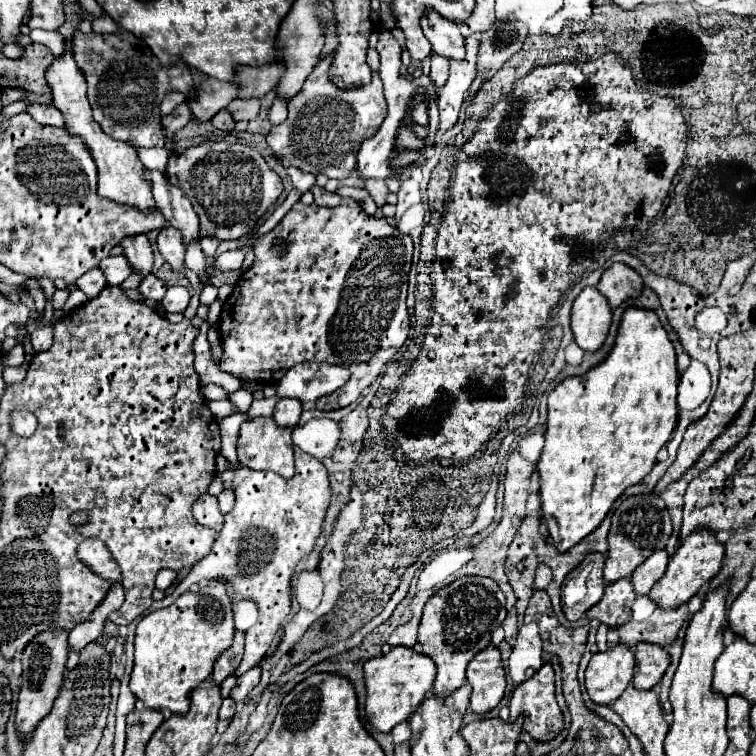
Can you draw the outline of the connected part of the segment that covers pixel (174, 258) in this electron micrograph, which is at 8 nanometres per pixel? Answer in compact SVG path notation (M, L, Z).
M166 226L158 234L158 252L172 266L174 272L184 274L184 246L180 240L180 232L176 228Z

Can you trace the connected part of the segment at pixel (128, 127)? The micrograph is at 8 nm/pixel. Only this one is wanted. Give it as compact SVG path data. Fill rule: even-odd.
M76 30L72 44L74 58L88 82L88 100L94 110L94 120L102 126L102 130L134 148L164 146L160 128L160 102L172 90L192 98L196 88L192 84L188 66L180 62L174 66L162 66L146 42L126 30L120 30L118 34L82 34Z

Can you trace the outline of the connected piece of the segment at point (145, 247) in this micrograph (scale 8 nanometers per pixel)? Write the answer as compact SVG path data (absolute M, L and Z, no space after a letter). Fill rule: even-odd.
M146 234L126 236L126 238L122 238L120 246L124 248L124 254L126 254L128 262L132 264L134 272L140 272L142 276L146 276L152 270L154 256L152 256L152 248L150 248Z

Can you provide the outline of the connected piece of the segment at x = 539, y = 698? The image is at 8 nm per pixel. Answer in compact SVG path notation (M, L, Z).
M546 662L532 678L528 678L526 682L518 684L512 692L512 698L510 698L510 712L512 712L512 722L516 716L524 716L524 730L534 738L534 740L540 740L540 742L546 742L546 740L554 740L560 730L564 728L564 718L562 718L562 712L556 704L556 698L554 698L554 672L552 672L552 664Z

